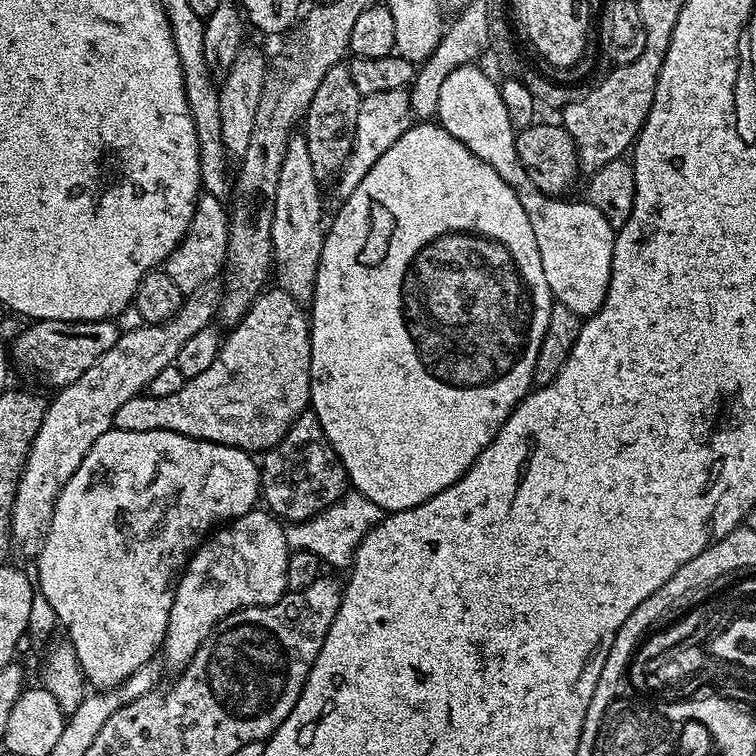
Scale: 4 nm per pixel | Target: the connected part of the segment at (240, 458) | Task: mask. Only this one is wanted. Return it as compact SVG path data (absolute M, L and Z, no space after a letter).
M113 426L109 432L102 434L102 438L98 438L98 442L94 442L94 446L90 446L86 458L82 458L82 466L74 470L70 482L66 482L66 486L58 494L48 533L35 564L37 563L36 572L40 575L38 590L44 595L46 602L54 606L57 621L62 628L68 631L65 632L66 639L74 646L80 668L84 671L84 679L93 689L117 688L126 678L130 678L130 674L146 666L146 662L153 660L161 651L164 635L170 622L170 610L176 593L176 585L179 584L188 566L188 559L204 543L213 529L253 511L261 499L261 469L257 461L252 460L255 459L240 448L195 440L189 436L174 434L170 430L142 430L139 432L138 430L122 430Z

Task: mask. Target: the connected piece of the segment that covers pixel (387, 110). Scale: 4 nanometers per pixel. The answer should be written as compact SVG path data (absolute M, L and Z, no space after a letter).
M403 88L382 94L370 94L361 99L352 152L346 158L342 170L338 173L338 179L335 181L337 201L348 200L350 194L358 190L358 182L362 182L362 178L370 174L374 162L378 162L378 158L382 158L382 154L386 154L386 150L390 150L390 146L394 146L394 142L402 138L402 134L406 134L412 119L412 97Z

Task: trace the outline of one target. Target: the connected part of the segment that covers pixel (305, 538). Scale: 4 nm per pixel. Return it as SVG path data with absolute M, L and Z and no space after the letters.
M348 490L339 503L329 505L308 520L289 523L284 533L291 551L310 550L310 554L318 554L320 561L327 567L329 564L332 568L347 569L362 538L366 538L368 531L381 519L382 510L373 500L366 498L361 492Z

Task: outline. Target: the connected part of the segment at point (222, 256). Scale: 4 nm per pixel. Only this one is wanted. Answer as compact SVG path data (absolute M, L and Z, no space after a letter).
M204 192L196 199L196 209L190 218L190 226L188 234L180 239L179 246L170 253L167 260L162 265L162 270L174 281L174 286L178 286L178 290L185 294L197 292L200 288L211 285L212 280L220 272L220 267L225 267L228 260L228 217L229 209L226 207L225 201L219 196L215 196L213 192Z

